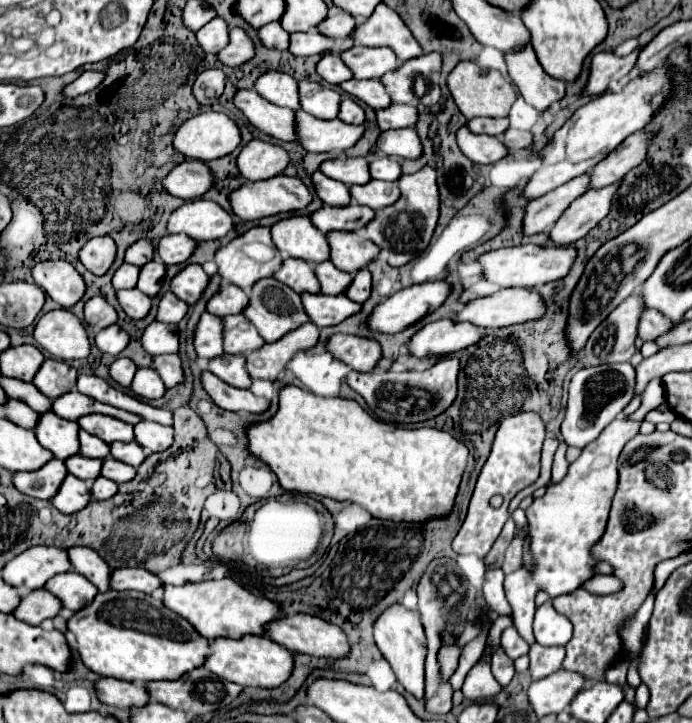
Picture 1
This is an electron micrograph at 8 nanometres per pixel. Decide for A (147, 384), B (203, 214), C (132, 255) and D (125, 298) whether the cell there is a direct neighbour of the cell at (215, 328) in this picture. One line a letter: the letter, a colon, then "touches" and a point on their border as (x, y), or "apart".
A: apart
B: apart
C: apart
D: apart

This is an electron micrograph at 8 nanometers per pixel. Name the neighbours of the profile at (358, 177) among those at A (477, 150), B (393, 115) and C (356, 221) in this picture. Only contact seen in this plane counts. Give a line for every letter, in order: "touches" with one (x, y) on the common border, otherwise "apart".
A: apart
B: apart
C: apart

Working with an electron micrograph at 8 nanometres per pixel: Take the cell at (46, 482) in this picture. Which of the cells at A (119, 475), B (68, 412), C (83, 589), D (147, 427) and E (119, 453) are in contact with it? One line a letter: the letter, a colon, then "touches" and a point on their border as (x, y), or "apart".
A: apart
B: apart
C: apart
D: apart
E: apart

